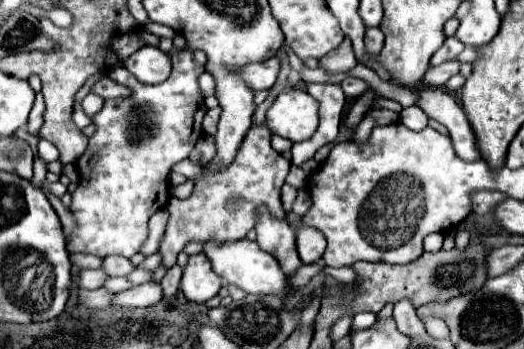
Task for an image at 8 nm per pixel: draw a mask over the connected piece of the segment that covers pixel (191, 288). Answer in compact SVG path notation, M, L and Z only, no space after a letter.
M205 253L189 257L181 279L181 289L193 303L205 303L219 293L221 277L213 271L211 261L205 257Z

